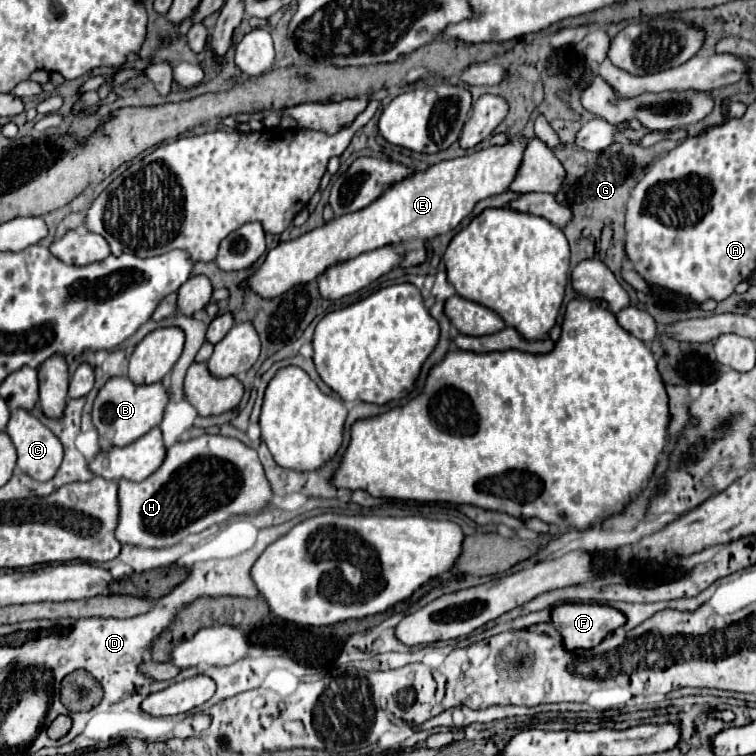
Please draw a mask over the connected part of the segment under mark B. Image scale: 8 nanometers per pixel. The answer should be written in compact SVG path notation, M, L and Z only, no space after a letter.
M111 377L107 383L99 389L99 395L93 405L93 423L99 431L99 445L103 451L111 449L113 445L123 447L145 435L149 429L157 427L163 419L165 405L169 403L169 393L163 385L151 383L151 385L135 385L129 377Z

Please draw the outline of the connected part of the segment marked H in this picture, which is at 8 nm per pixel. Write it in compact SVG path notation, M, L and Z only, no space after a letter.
M201 435L167 447L161 467L143 481L119 479L119 523L115 537L125 545L169 547L233 515L261 513L271 501L271 485L257 451L233 437Z

